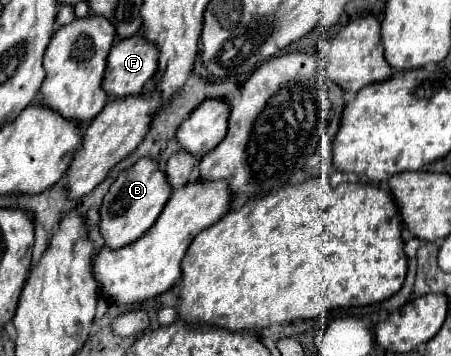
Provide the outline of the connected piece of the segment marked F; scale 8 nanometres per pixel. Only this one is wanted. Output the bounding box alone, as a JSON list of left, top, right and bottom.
[103,34,157,98]

